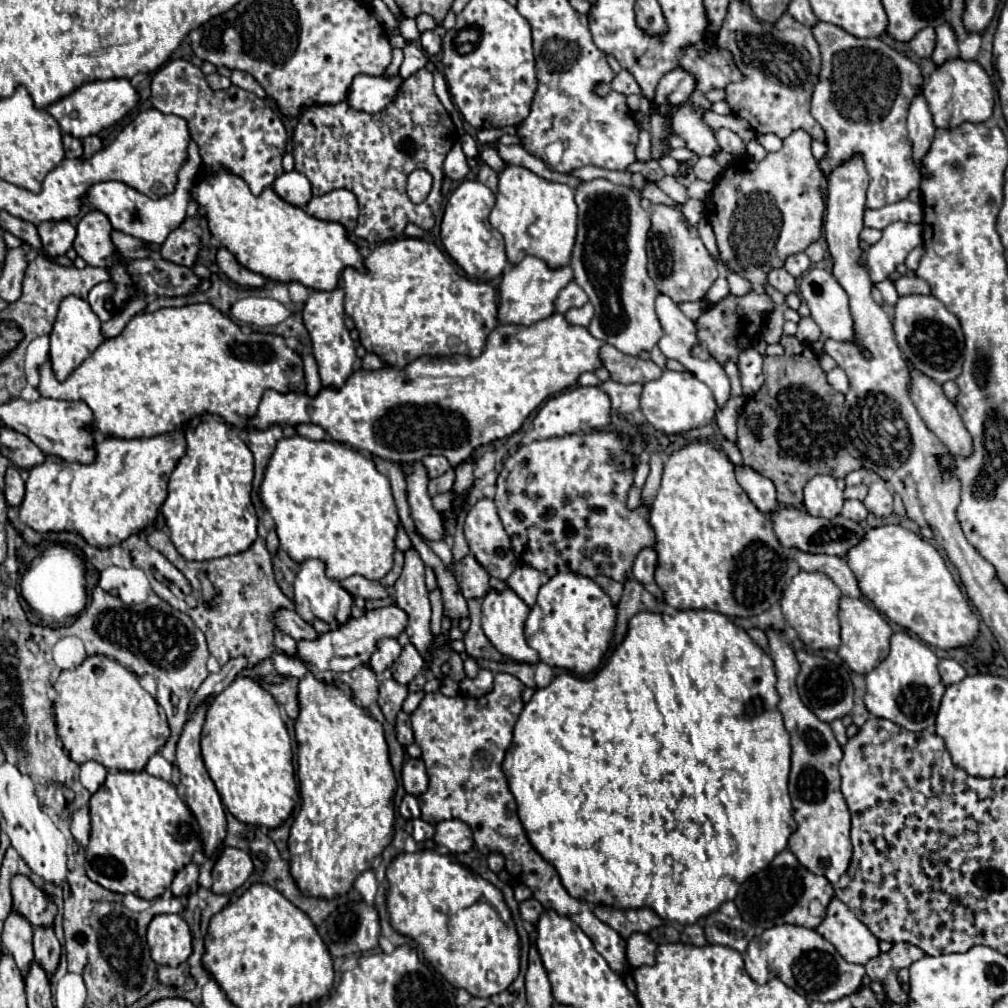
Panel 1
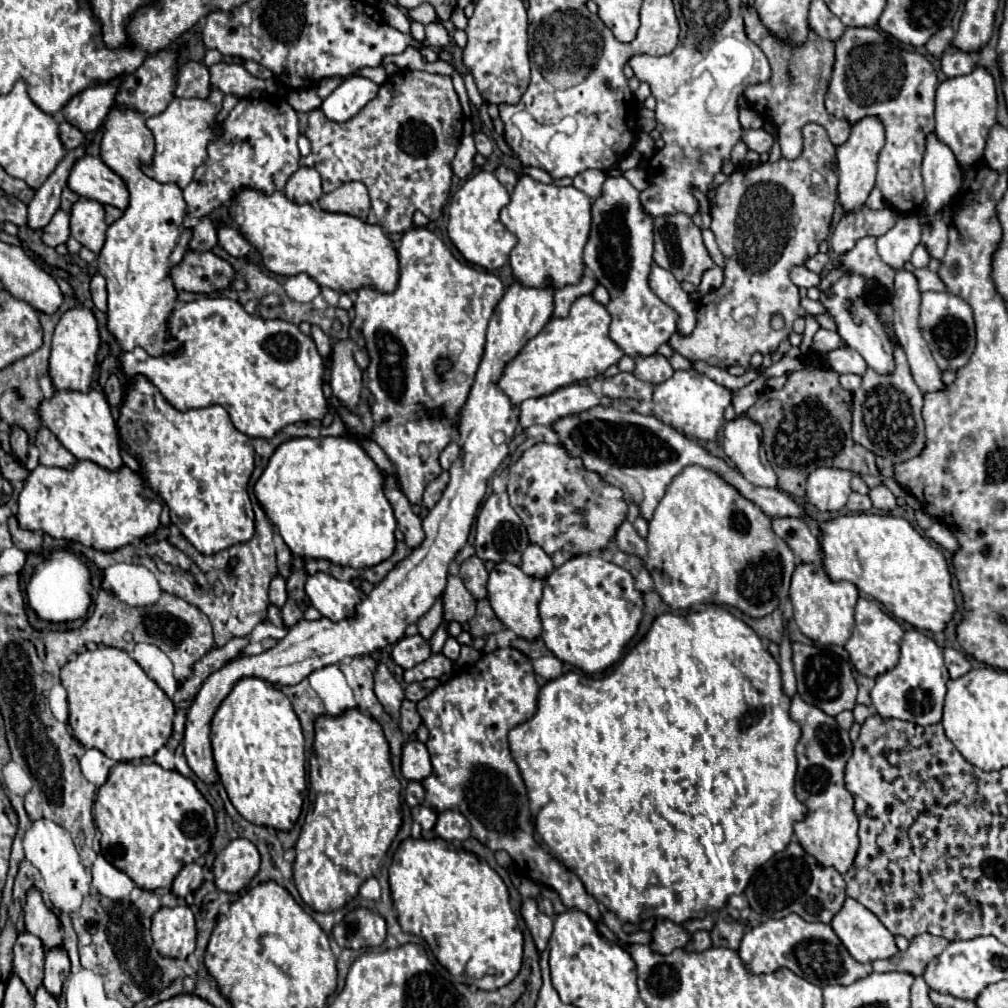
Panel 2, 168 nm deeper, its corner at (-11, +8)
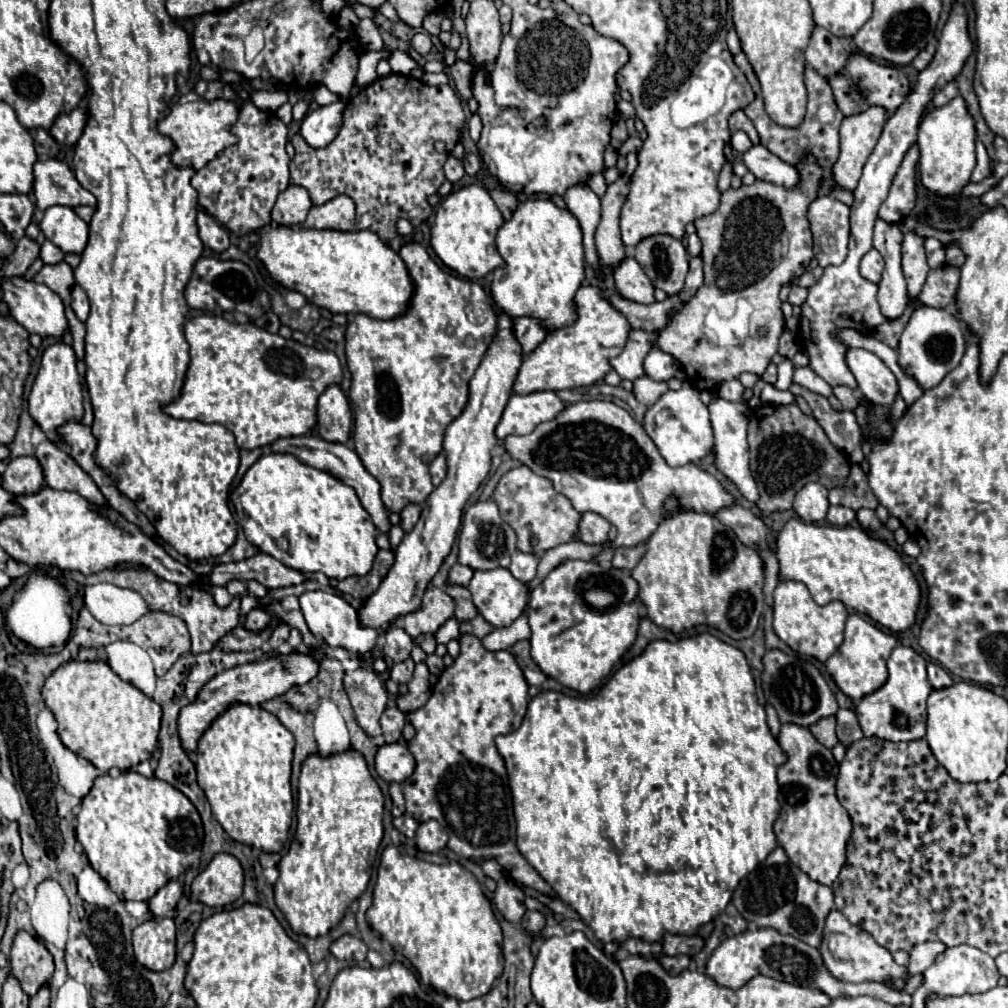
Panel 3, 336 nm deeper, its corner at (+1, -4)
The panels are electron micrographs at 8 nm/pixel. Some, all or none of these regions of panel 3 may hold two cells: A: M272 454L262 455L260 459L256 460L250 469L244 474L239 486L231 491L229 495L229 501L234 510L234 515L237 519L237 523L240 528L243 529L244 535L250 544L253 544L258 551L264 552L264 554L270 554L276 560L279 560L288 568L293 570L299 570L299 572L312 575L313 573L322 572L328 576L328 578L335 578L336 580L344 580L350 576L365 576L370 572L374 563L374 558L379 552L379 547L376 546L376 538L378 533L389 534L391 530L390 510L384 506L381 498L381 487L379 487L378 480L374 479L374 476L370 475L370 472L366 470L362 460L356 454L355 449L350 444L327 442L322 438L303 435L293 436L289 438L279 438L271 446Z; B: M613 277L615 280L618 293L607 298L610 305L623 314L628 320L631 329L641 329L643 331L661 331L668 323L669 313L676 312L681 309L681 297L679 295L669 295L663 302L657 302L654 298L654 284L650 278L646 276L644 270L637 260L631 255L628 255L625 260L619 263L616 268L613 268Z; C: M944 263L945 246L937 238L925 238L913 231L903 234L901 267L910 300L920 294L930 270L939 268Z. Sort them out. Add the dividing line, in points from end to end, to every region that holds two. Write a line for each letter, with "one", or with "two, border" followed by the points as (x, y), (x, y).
A: two, border (273, 452), (291, 452), (302, 462), (328, 471), (349, 485), (379, 531)
B: two, border (618, 293), (637, 303), (648, 304), (656, 302)
C: two, border (925, 238), (922, 241), (922, 246), (925, 252), (926, 263), (930, 269)

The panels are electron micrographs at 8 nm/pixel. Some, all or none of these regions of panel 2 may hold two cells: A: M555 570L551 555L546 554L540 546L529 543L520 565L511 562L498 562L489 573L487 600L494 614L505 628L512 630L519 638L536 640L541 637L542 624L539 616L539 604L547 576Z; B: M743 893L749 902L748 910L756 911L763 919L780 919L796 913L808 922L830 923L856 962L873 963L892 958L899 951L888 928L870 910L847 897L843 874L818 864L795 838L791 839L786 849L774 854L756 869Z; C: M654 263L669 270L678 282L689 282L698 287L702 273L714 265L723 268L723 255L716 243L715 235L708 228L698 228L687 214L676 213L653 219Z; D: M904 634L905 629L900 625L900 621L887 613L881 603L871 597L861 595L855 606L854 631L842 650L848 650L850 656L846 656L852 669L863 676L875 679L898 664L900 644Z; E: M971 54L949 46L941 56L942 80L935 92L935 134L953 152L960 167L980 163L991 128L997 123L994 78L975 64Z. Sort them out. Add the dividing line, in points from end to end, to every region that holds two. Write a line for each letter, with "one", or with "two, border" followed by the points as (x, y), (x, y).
A: two, border (520, 565), (519, 567), (526, 573), (544, 579)
B: two, border (846, 896), (839, 910), (831, 918), (830, 923)
C: two, border (701, 228), (700, 233), (703, 245), (715, 264)
D: one
E: two, border (976, 65), (970, 73), (943, 78)

